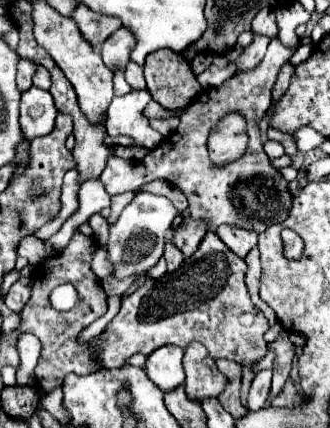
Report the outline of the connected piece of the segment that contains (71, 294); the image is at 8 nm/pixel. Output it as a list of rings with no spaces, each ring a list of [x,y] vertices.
[[[65,283],[65,285],[59,285],[51,291],[49,301],[51,301],[53,309],[69,311],[79,301],[79,295],[77,295],[77,289],[71,283]]]

